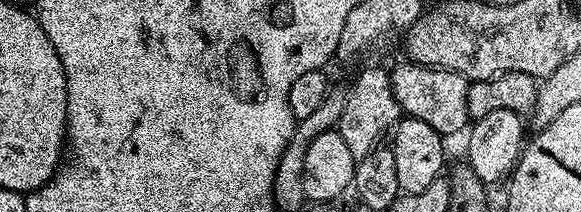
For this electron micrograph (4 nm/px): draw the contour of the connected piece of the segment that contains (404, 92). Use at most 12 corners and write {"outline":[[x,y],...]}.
{"outline":[[403,61],[390,72],[404,116],[444,137],[468,130],[464,75]]}

